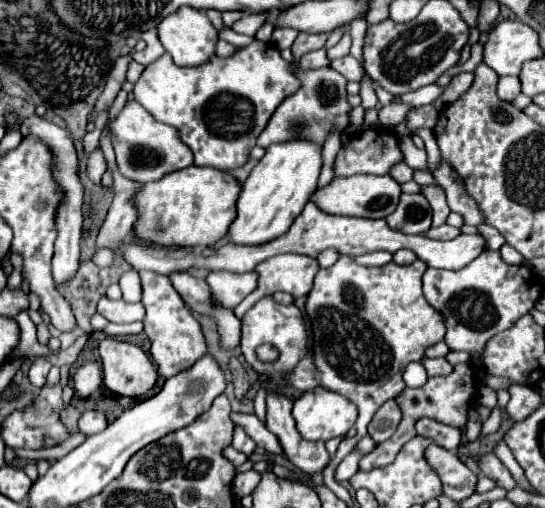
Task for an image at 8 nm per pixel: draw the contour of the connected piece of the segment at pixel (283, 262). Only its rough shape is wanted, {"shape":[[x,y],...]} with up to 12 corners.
{"shape":[[279,254],[261,262],[257,290],[233,312],[243,314],[265,294],[307,296],[317,260]]}

